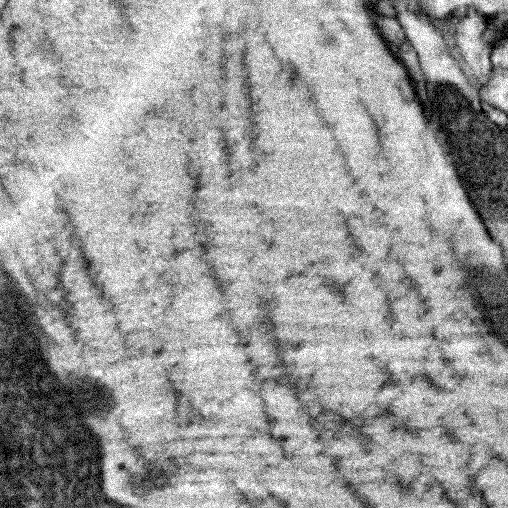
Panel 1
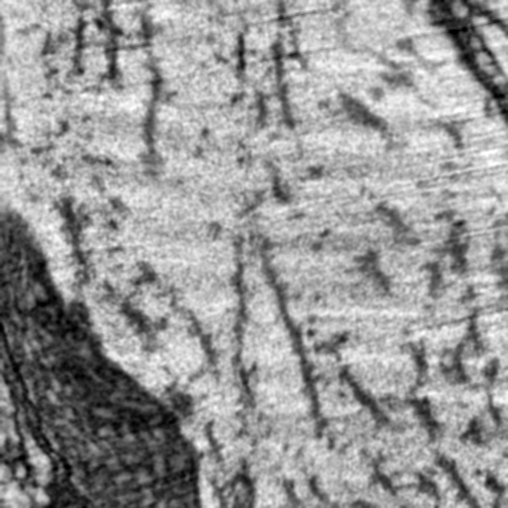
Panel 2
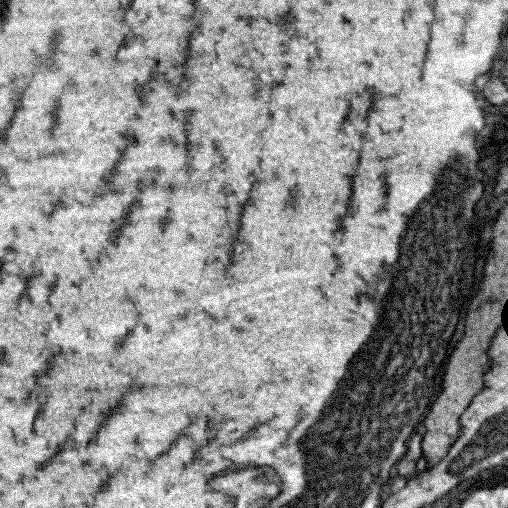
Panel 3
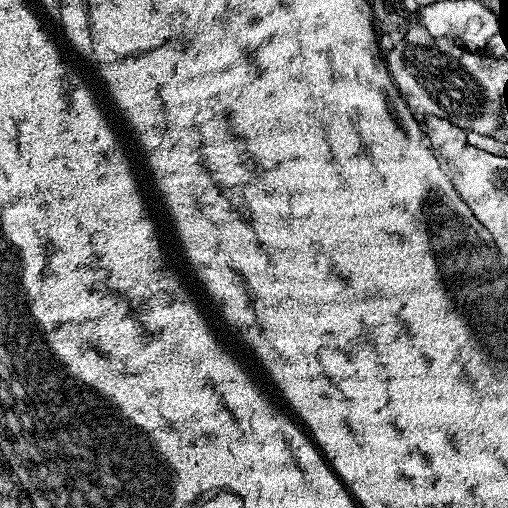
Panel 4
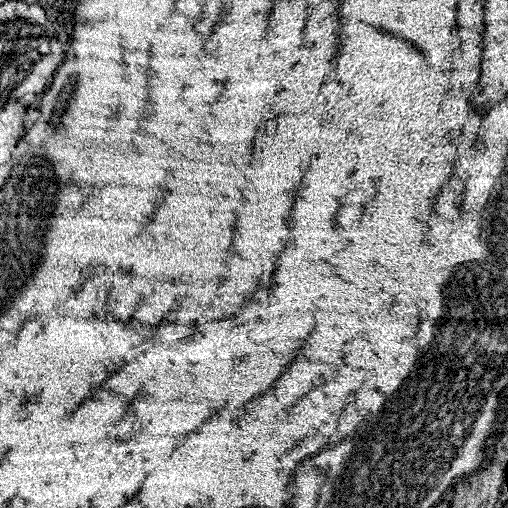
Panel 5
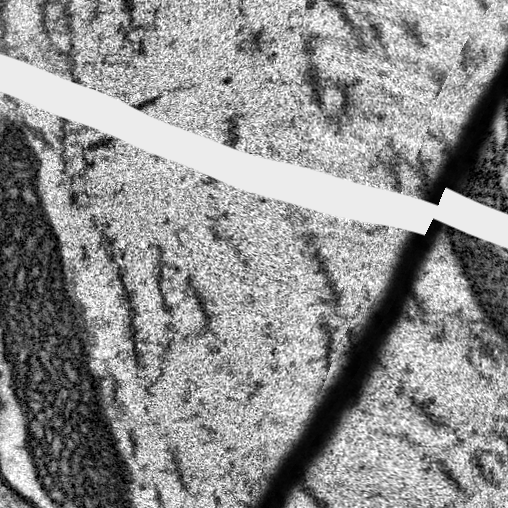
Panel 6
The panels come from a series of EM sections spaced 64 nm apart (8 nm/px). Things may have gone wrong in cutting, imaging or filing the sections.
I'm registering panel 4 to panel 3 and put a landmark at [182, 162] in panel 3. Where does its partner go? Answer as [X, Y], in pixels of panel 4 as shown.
[199, 201]

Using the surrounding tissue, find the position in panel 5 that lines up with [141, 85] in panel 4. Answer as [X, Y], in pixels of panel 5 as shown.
[316, 44]

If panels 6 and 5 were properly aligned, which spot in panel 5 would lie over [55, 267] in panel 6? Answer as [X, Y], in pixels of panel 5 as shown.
[496, 246]

